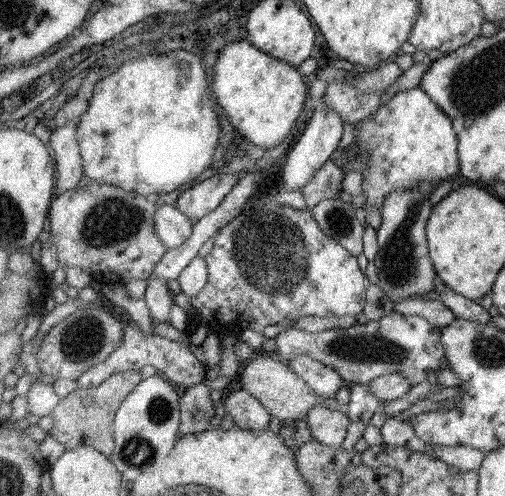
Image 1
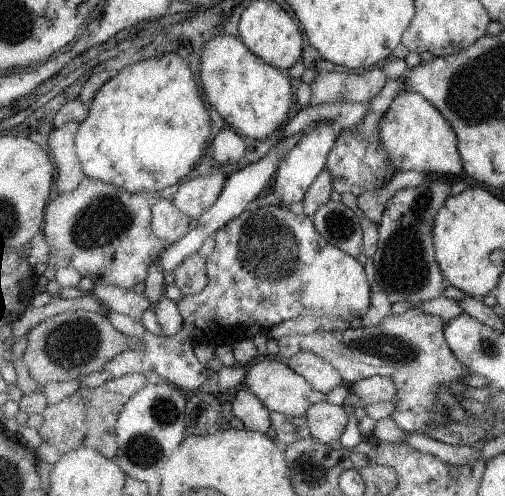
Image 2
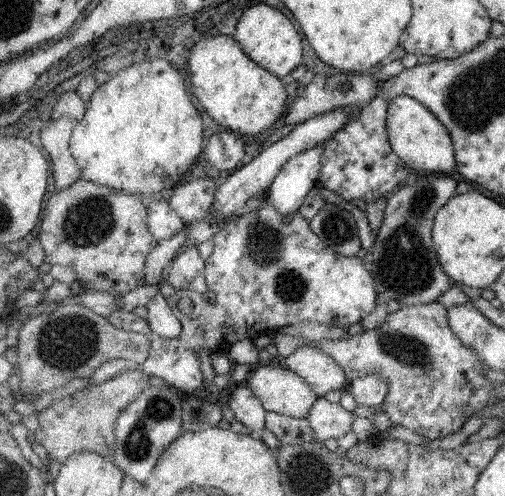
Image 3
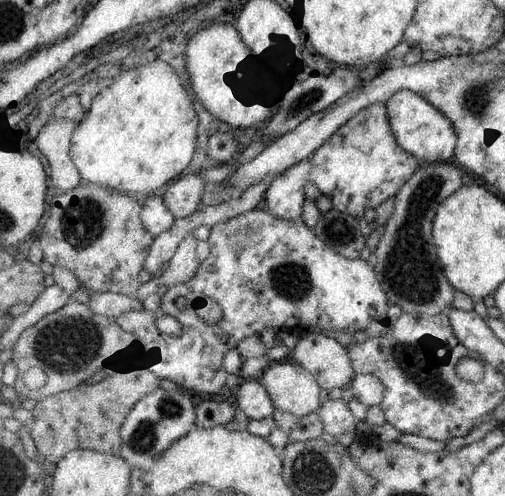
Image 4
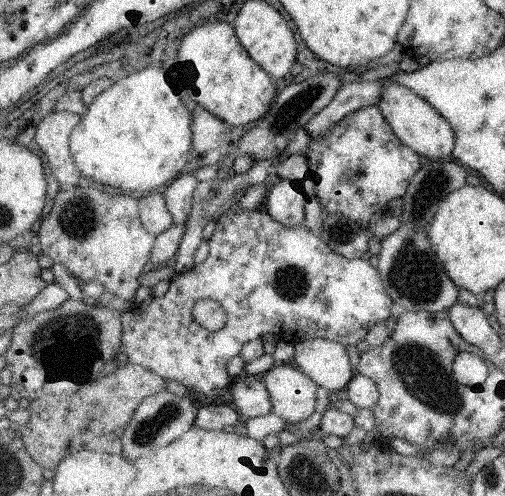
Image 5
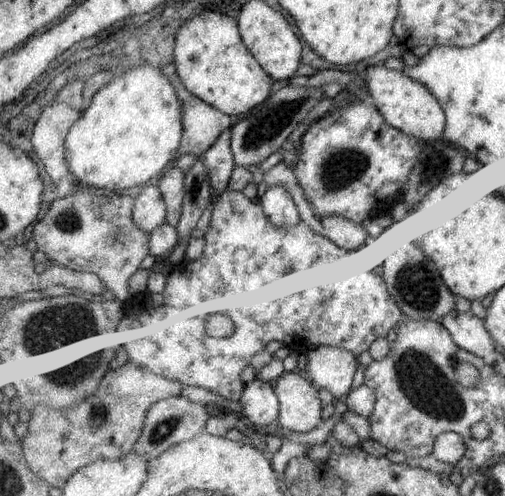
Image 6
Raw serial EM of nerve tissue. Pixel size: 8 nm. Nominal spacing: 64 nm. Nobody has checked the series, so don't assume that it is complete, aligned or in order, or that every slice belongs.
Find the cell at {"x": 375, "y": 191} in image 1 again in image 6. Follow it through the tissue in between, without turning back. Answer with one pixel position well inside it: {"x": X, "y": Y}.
{"x": 407, "y": 103}

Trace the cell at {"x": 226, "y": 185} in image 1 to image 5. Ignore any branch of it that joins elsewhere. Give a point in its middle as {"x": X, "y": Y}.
{"x": 180, "y": 195}

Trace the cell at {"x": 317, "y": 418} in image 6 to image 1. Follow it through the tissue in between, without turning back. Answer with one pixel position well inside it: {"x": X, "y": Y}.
{"x": 289, "y": 397}

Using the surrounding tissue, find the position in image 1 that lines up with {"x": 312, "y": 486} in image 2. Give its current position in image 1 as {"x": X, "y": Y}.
{"x": 318, "y": 491}

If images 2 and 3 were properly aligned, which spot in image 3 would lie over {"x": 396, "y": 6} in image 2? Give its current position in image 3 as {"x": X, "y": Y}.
{"x": 396, "y": 9}

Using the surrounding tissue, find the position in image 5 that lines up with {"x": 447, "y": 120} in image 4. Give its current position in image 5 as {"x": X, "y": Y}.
{"x": 445, "y": 122}

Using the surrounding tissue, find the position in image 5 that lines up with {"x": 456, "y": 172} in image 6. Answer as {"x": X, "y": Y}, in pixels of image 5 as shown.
{"x": 461, "y": 185}

